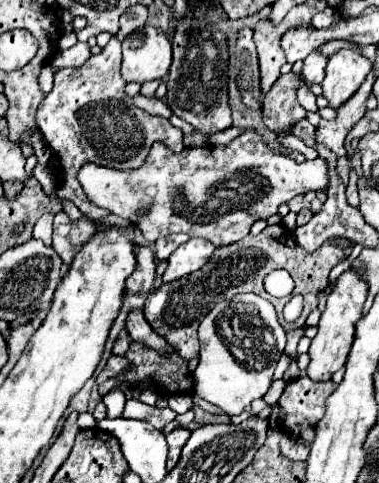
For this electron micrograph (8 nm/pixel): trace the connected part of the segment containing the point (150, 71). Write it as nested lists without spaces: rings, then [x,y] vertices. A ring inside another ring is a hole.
[[[143,27],[125,37],[122,42],[121,75],[127,83],[147,83],[161,79],[169,73],[171,65],[171,41],[155,29]]]

